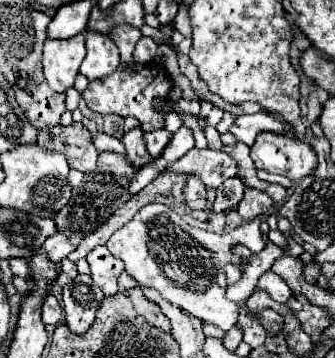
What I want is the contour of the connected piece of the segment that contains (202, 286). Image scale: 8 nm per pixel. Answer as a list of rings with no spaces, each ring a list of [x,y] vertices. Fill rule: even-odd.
[[[147,204],[133,216],[131,222],[109,238],[107,248],[115,258],[123,260],[125,272],[131,274],[141,286],[155,288],[167,302],[227,332],[235,324],[235,304],[223,298],[227,288],[223,266],[233,258],[233,242],[255,238],[255,248],[265,246],[259,232],[259,222],[261,220],[255,218],[241,228],[227,230],[225,234],[213,234],[185,224],[181,216],[165,204]]]

